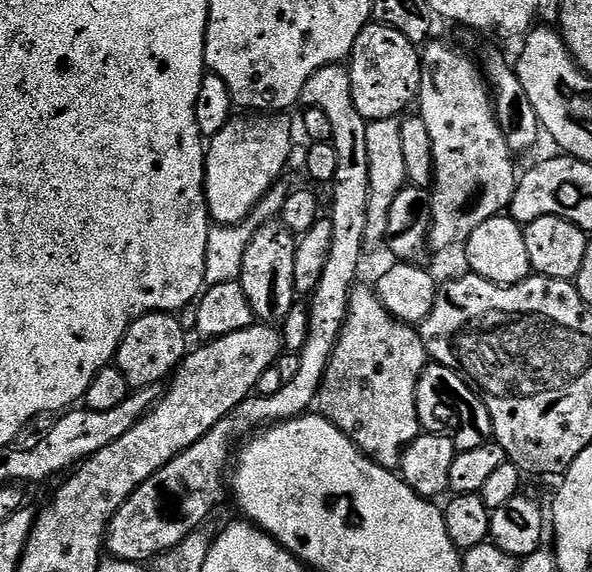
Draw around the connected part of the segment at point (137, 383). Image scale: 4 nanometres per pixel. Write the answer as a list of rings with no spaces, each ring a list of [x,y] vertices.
[[[152,311],[139,317],[127,329],[115,356],[115,366],[123,373],[123,377],[127,377],[127,385],[133,391],[164,384],[180,367],[182,359],[187,354],[187,346],[185,347],[185,327],[177,319],[180,318],[168,311]]]

